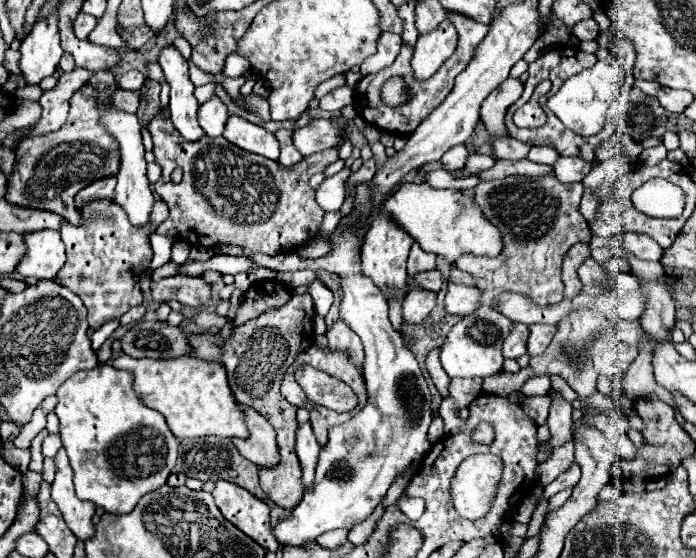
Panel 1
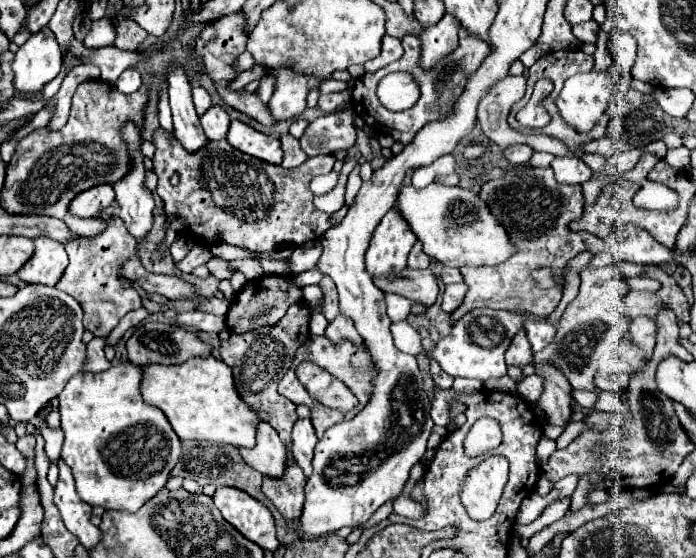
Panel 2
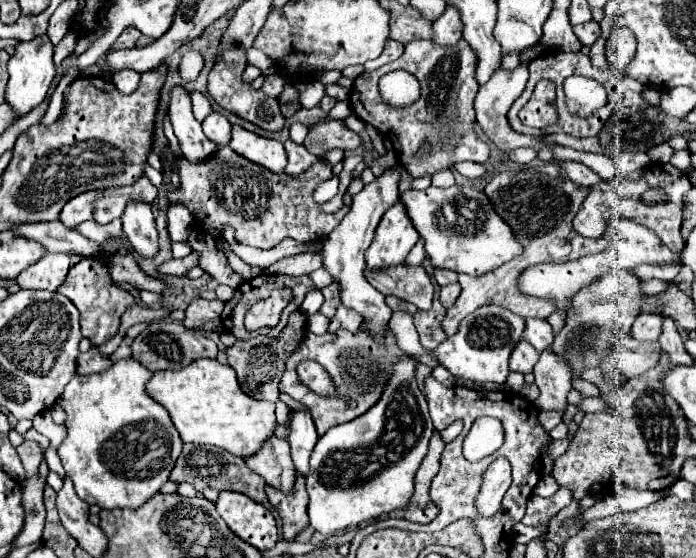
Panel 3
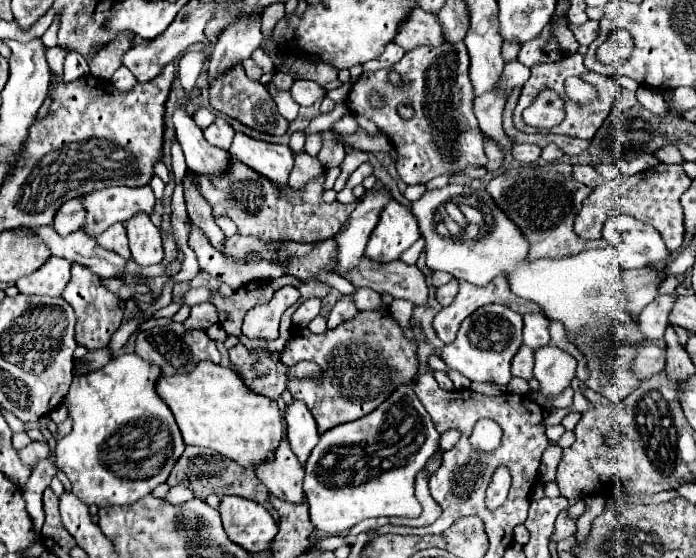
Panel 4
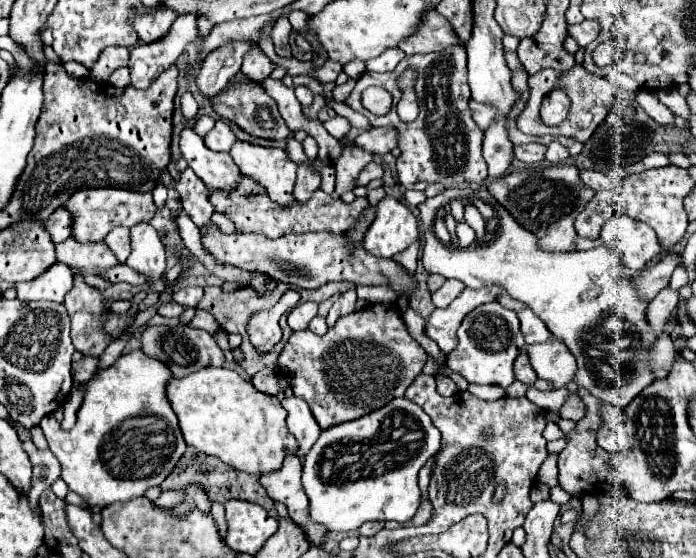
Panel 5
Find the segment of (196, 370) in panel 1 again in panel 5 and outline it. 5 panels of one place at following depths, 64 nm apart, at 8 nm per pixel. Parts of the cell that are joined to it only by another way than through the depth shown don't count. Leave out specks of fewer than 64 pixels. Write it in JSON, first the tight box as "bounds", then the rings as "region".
{"bounds":[168,368,296,476],"region":[[[202,368],[186,378],[174,378],[168,384],[168,400],[180,420],[180,428],[188,446],[204,452],[208,456],[220,458],[224,464],[254,476],[262,476],[268,472],[276,472],[282,468],[284,456],[296,456],[296,438],[288,432],[286,416],[282,404],[276,396],[268,396],[256,390],[248,380],[244,380],[238,372],[228,368]]]}

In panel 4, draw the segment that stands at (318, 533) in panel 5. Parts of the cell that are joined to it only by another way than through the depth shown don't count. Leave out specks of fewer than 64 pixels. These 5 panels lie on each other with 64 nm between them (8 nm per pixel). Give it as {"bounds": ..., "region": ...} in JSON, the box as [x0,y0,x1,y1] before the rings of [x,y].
{"bounds":[254,440,304,504],"region":[[[286,440],[276,450],[276,460],[256,466],[254,472],[272,496],[292,502],[292,504],[304,502],[304,492],[302,492],[304,468],[296,460],[296,456],[290,450],[290,444]]]}

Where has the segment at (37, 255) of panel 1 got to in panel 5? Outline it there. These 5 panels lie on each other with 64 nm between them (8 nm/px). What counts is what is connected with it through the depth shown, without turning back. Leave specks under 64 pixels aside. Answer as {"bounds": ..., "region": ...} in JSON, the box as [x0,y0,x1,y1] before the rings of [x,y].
{"bounds":[16,262,74,304],"region":[[[56,262],[40,278],[36,278],[32,282],[18,282],[16,284],[18,300],[24,300],[24,302],[50,300],[50,302],[62,304],[64,302],[64,296],[72,288],[72,280],[74,280],[72,270],[66,264]]]}

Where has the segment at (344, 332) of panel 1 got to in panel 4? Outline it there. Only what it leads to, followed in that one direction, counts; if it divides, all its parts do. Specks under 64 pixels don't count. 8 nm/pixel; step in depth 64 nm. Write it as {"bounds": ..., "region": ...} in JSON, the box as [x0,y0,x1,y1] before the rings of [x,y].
{"bounds":[328,294,358,328],"region":[[[346,294],[346,296],[342,296],[342,298],[334,304],[334,308],[332,308],[330,316],[328,316],[328,328],[336,328],[340,322],[350,320],[350,318],[354,318],[356,314],[358,314],[358,308],[352,304],[352,294]]]}

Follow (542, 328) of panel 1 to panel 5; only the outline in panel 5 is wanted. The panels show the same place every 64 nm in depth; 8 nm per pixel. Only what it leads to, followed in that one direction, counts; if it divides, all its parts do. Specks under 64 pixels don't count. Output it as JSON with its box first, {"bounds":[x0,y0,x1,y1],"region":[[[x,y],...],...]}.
{"bounds":[518,308,552,344],"region":[[[522,308],[518,312],[518,318],[520,318],[520,328],[522,328],[522,334],[526,338],[526,344],[546,342],[552,336],[548,332],[548,328],[544,326],[544,322],[530,308]]]}

